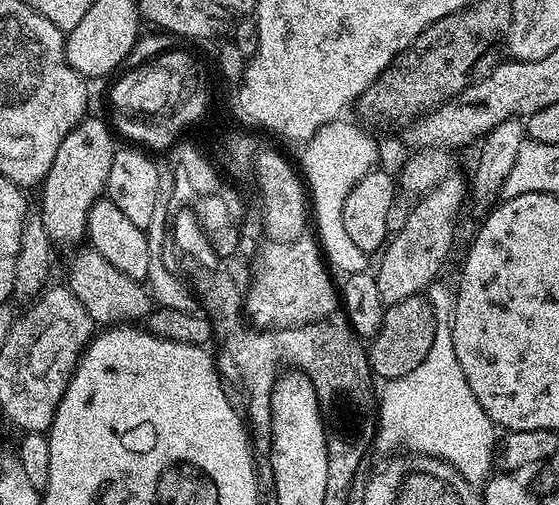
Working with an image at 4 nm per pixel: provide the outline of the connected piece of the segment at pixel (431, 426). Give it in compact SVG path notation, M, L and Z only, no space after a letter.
M437 279L426 290L436 317L432 349L411 373L389 380L385 388L381 388L374 447L383 455L406 450L436 456L456 468L469 485L477 488L483 486L491 474L498 431L468 387L460 361L456 359L451 333L456 293L442 282Z

